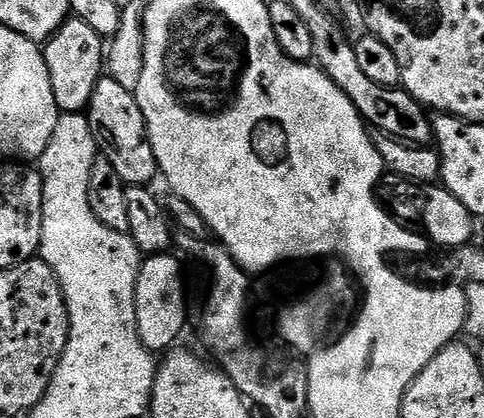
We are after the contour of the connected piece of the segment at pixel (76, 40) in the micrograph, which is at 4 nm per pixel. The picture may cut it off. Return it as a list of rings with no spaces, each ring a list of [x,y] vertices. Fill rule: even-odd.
[[[68,17],[57,33],[48,38],[42,47],[43,59],[49,68],[49,80],[53,84],[53,100],[57,100],[64,114],[81,114],[91,104],[93,88],[105,70],[105,42],[85,20]]]

